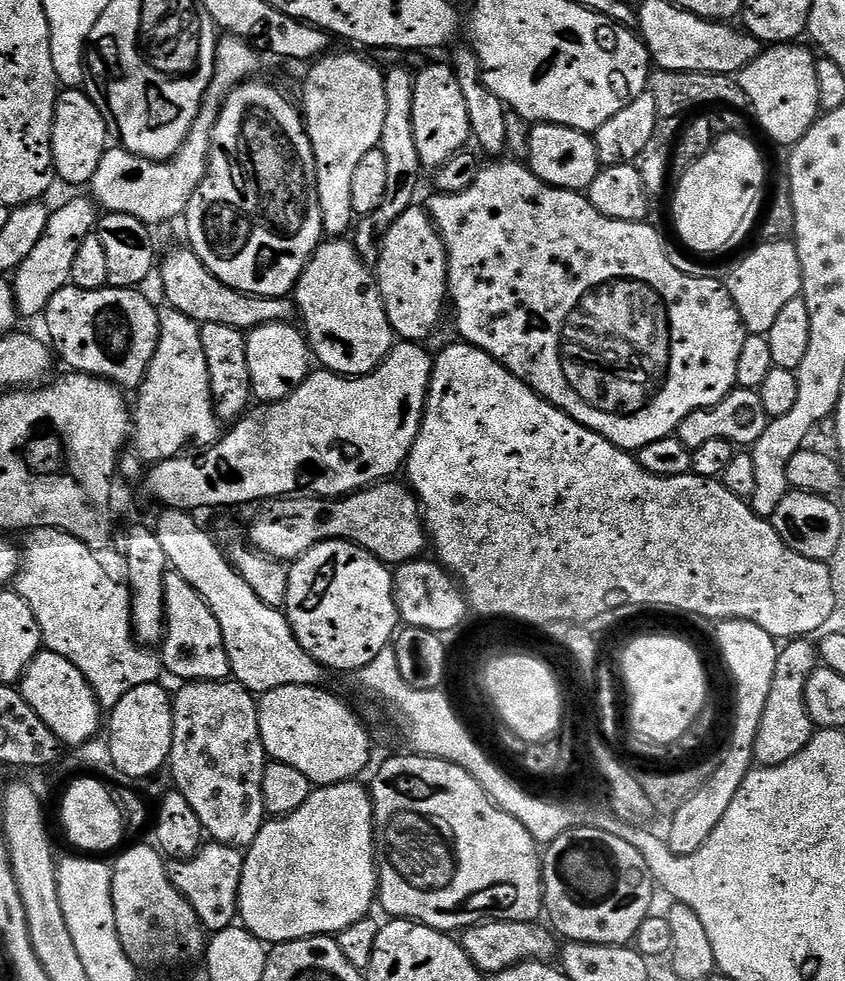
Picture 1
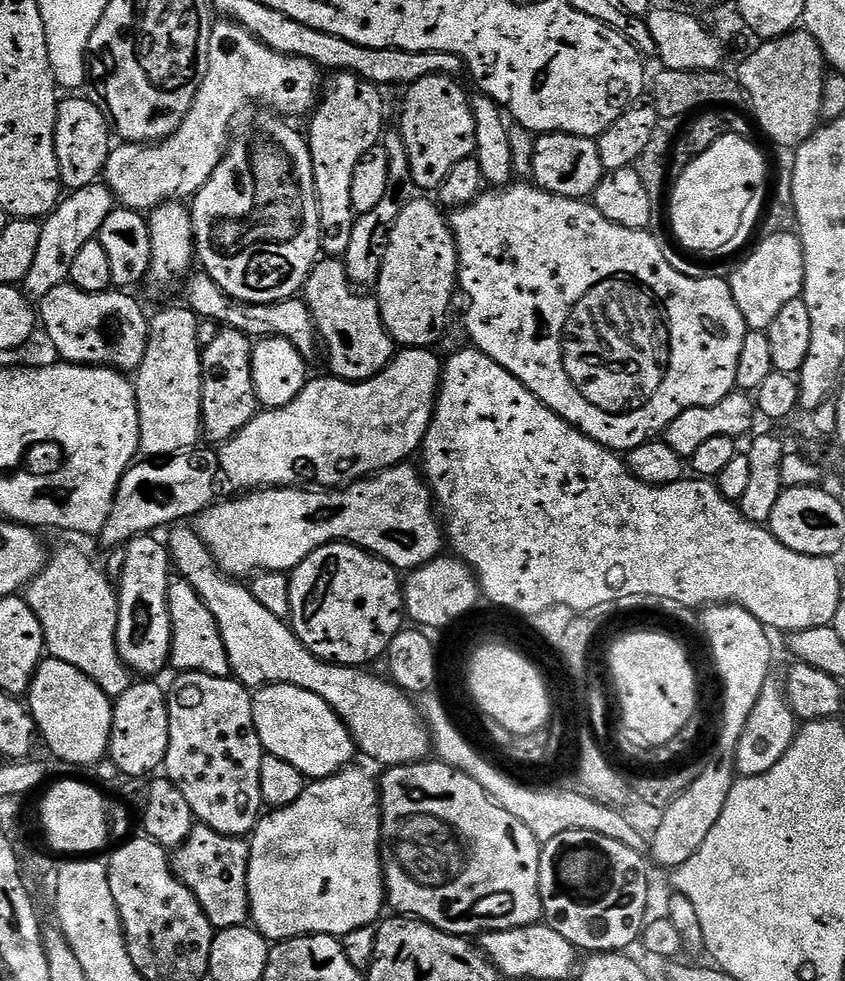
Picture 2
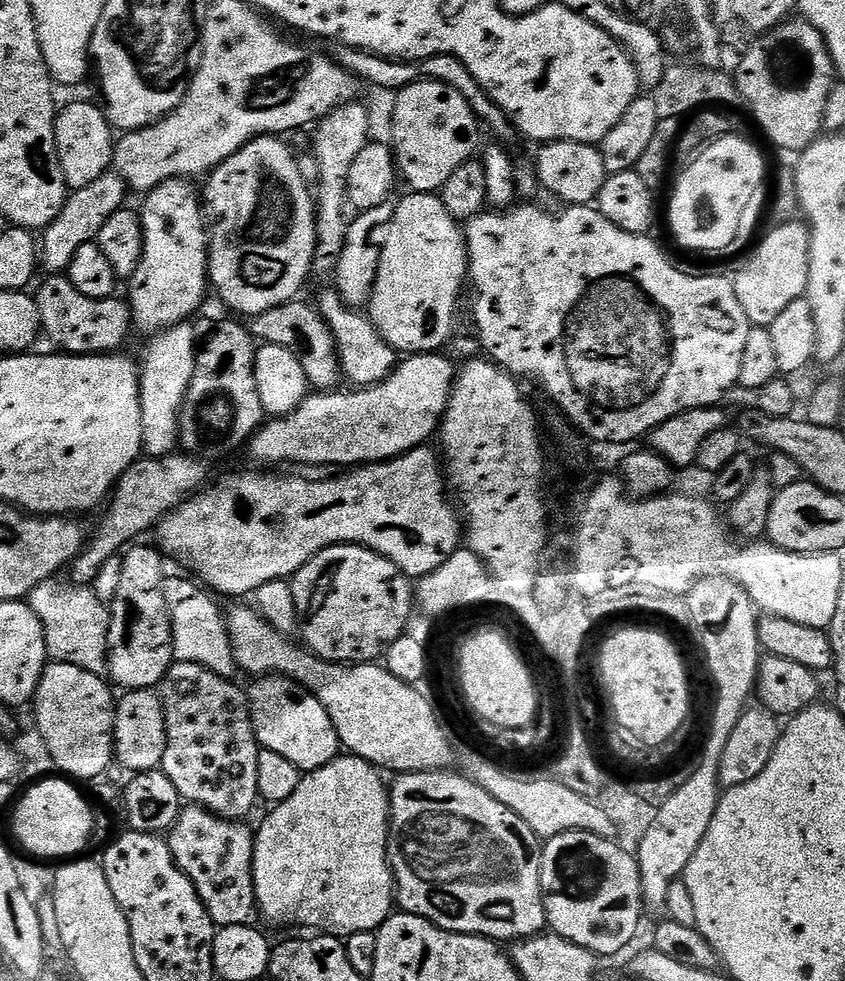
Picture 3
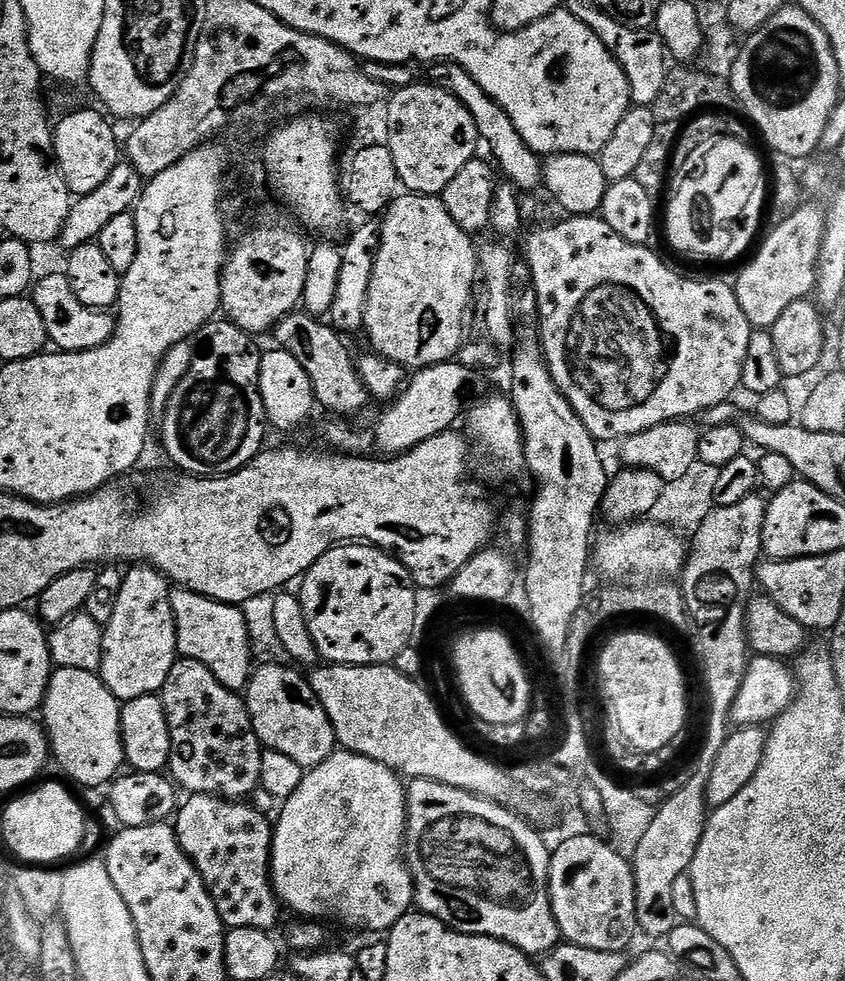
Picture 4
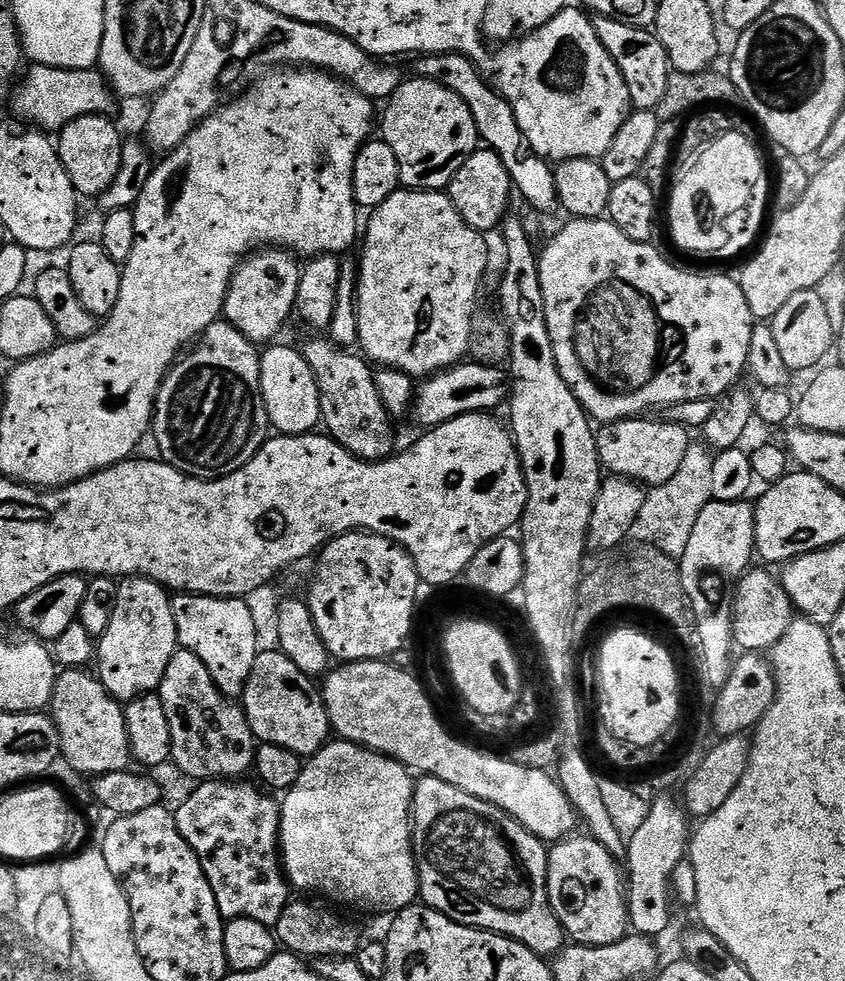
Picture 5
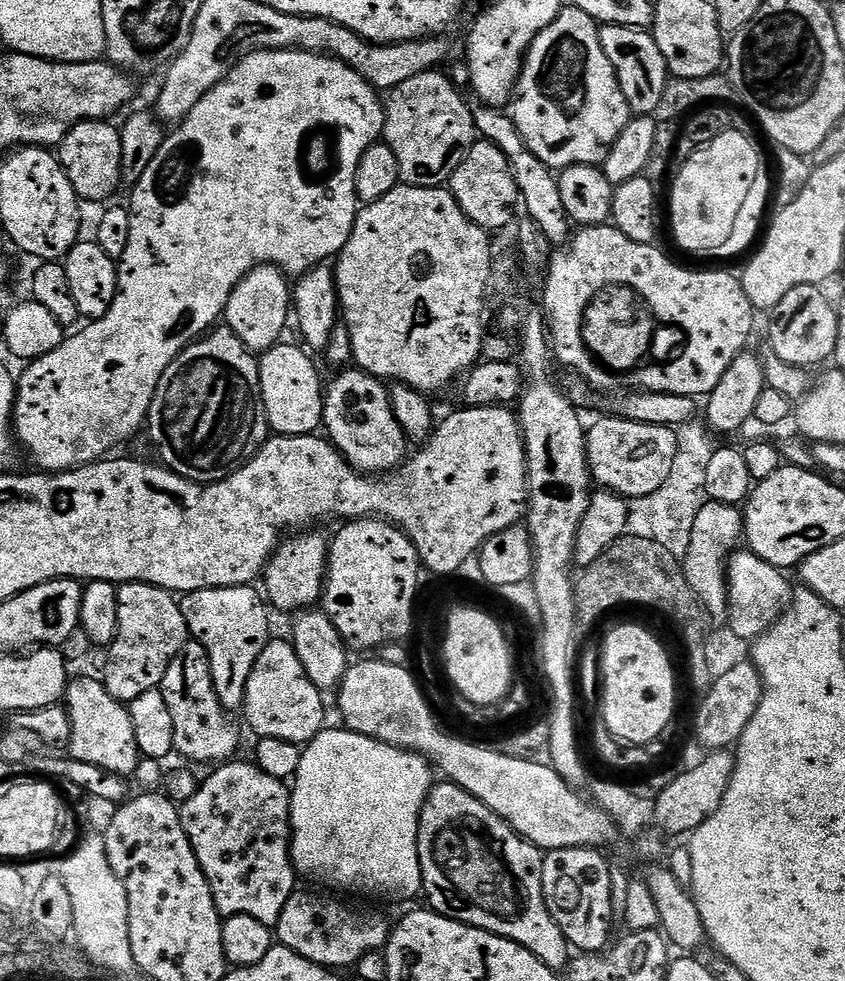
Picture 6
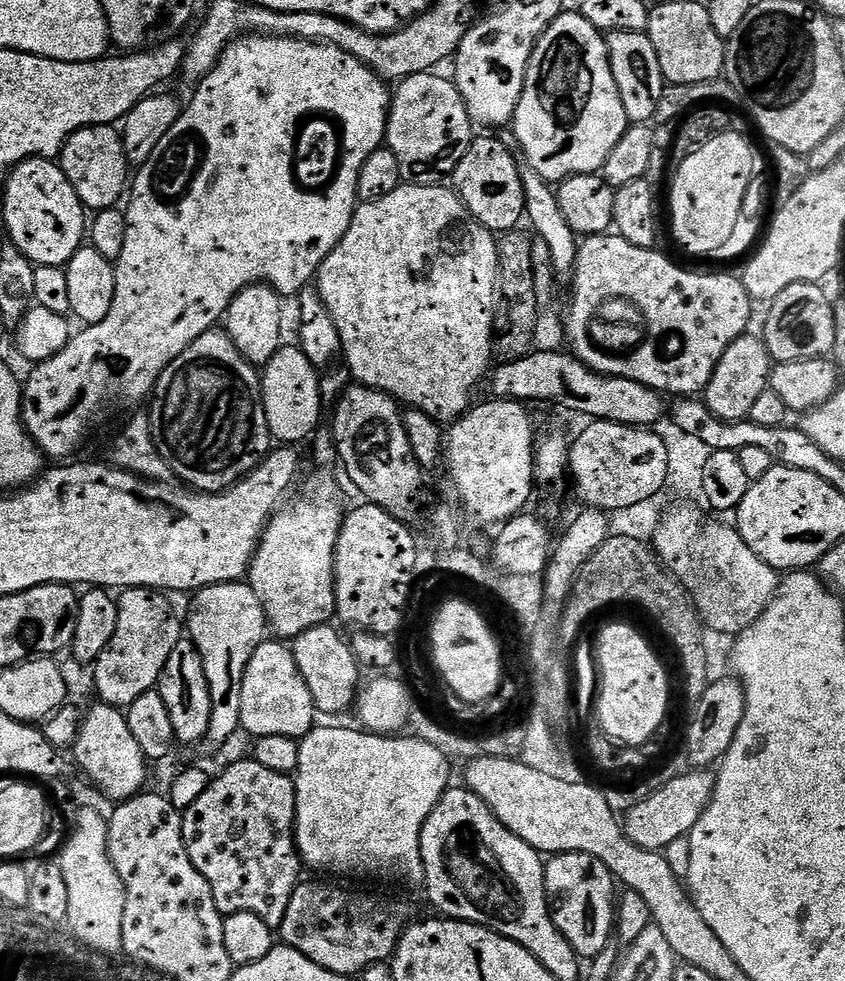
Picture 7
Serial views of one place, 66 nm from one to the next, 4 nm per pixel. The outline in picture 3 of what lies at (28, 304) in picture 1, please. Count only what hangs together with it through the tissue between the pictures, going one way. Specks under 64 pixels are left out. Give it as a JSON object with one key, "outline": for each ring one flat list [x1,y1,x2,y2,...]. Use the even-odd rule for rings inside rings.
{"outline":[[105,178,98,182,90,182,90,186,85,188,75,189,69,195,68,201,64,204,64,209,60,211,56,221,43,229,42,247,38,252,43,271,45,268,45,273,48,274,67,273,74,254,78,254,78,246,93,243,102,230,106,218,125,207,124,192,126,193,126,185,119,178]]}

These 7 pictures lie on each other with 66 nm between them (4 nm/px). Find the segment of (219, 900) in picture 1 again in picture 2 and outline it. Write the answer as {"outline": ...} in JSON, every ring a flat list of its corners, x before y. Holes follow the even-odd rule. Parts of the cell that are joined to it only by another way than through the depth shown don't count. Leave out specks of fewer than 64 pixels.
{"outline":[[197,823,182,846,171,853,172,872,198,898,198,906,210,918,213,929,242,928,249,923,247,839,218,834,210,826]]}

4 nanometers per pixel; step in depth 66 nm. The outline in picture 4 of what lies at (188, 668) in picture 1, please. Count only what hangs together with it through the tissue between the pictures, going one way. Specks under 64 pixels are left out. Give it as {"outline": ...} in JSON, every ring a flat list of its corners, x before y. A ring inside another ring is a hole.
{"outline":[[176,590,170,596,176,623,176,651,183,659,197,660,207,666,214,678,227,688,240,690,253,671,252,652,248,649,248,624,239,607,200,596,197,592]]}

